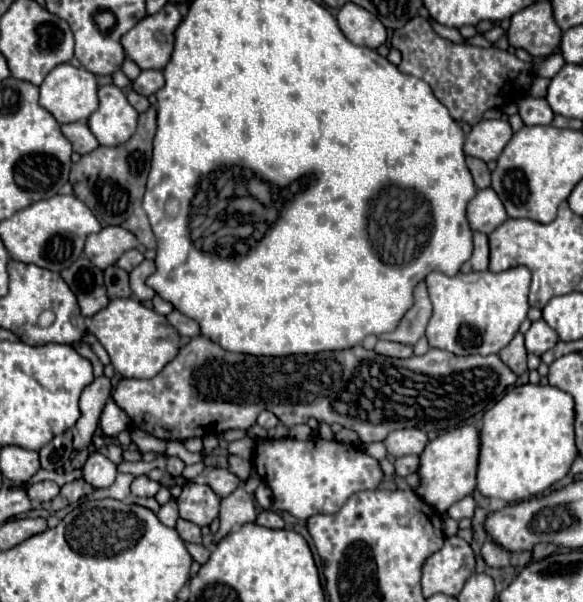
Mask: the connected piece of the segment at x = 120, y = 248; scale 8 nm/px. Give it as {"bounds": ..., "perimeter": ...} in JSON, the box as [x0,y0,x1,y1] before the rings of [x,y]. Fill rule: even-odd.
{"bounds":[85,226,137,270],"perimeter":[[[107,226],[101,232],[89,236],[85,254],[97,268],[105,270],[107,266],[115,264],[123,252],[137,248],[137,244],[137,238],[129,230],[121,226]]]}

